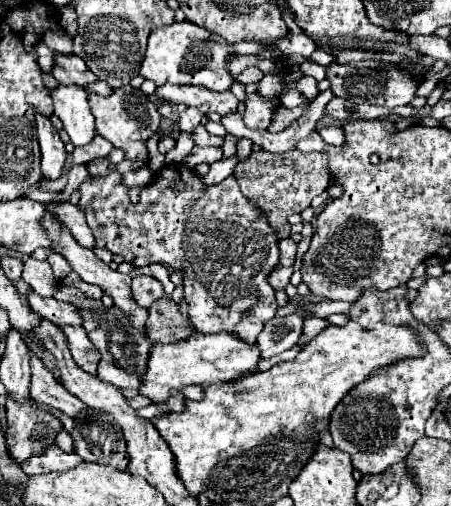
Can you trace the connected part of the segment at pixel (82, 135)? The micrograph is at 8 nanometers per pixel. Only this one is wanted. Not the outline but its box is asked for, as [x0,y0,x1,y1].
[50,85,94,145]

